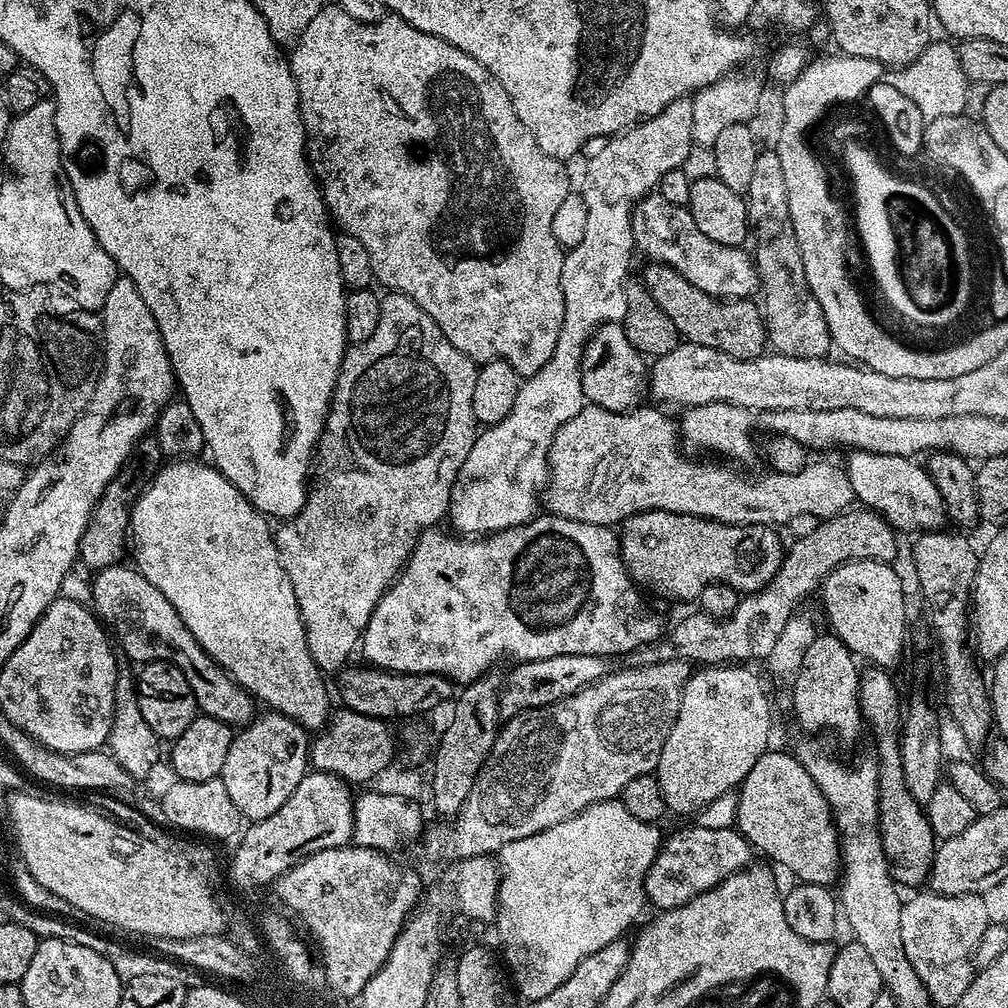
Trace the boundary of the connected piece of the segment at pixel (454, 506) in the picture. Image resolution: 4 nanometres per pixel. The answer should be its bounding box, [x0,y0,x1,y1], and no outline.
[447,98,694,534]

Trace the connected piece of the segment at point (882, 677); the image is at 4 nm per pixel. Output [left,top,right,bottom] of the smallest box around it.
[860,666,936,888]

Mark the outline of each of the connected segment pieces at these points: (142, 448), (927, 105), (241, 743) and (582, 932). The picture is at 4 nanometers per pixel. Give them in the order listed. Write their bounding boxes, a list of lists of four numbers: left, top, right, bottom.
[[78,435,161,570],[890,39,970,120],[218,710,310,822],[494,798,662,1001]]

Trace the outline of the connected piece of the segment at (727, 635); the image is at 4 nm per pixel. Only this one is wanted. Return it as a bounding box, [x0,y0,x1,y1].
[628,506,898,666]

